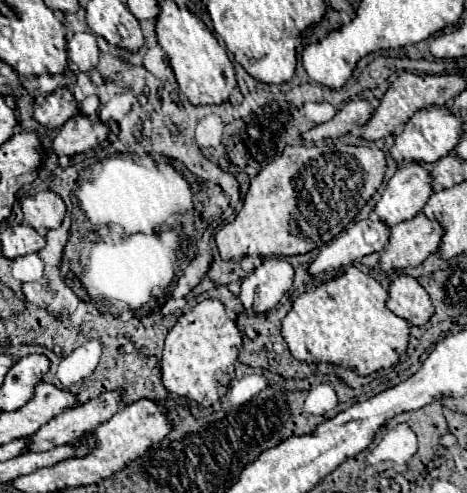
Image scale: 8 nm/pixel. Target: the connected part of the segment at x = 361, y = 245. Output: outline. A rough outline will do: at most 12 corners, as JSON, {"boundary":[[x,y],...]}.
{"boundary":[[378,219],[350,223],[320,249],[308,273],[346,267],[380,253],[388,227]]}

